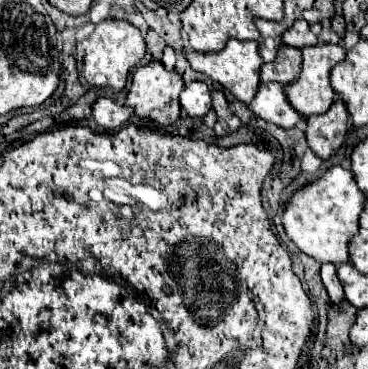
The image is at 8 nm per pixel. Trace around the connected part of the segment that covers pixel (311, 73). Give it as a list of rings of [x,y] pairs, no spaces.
[[[339,44],[303,48],[301,76],[285,88],[289,104],[297,106],[297,110],[305,116],[329,110],[335,98],[335,92],[329,86],[329,74],[335,64],[345,60],[345,54],[347,50]]]

